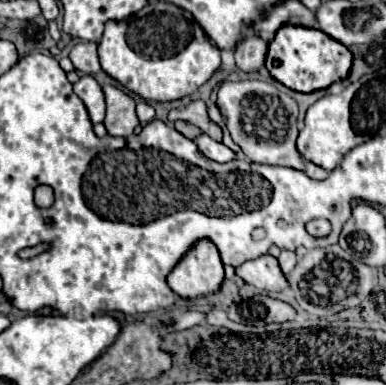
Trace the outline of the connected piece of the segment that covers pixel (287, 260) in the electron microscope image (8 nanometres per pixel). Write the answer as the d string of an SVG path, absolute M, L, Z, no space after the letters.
M281 251L277 261L279 261L279 267L281 267L283 275L289 275L293 271L295 263L297 263L297 255L295 255L295 251Z

